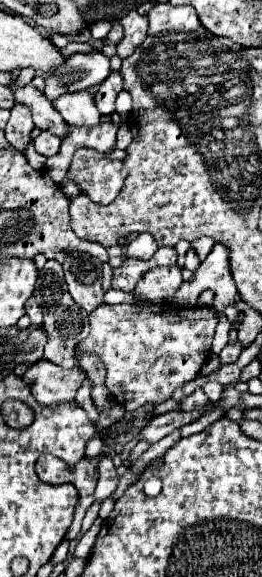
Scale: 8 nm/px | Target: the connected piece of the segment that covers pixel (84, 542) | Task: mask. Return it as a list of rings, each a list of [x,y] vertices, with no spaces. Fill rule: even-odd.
[[[97,519],[97,521],[93,523],[93,527],[79,539],[73,557],[83,557],[83,559],[87,559],[87,557],[91,555],[93,543],[95,543],[95,539],[97,539],[97,535],[99,535],[99,529],[101,529],[101,519]]]

